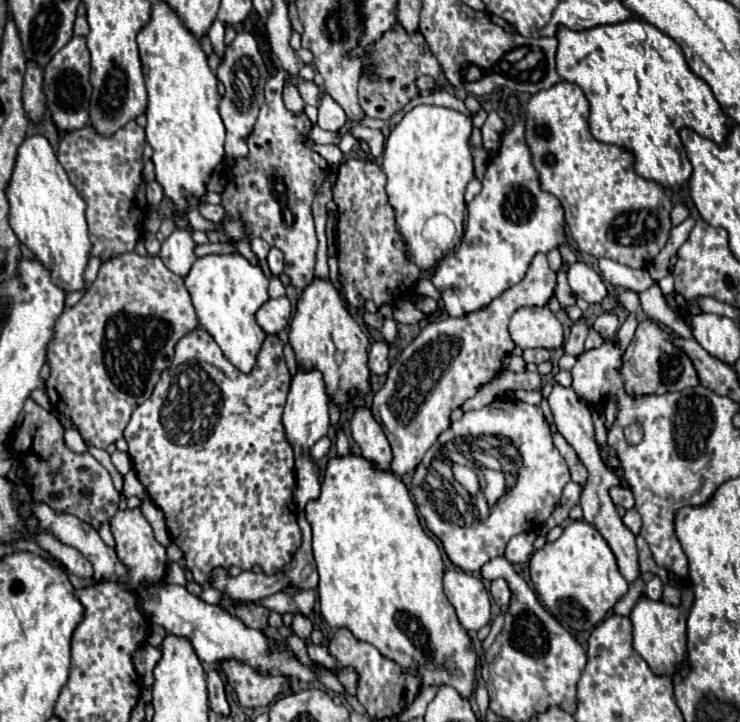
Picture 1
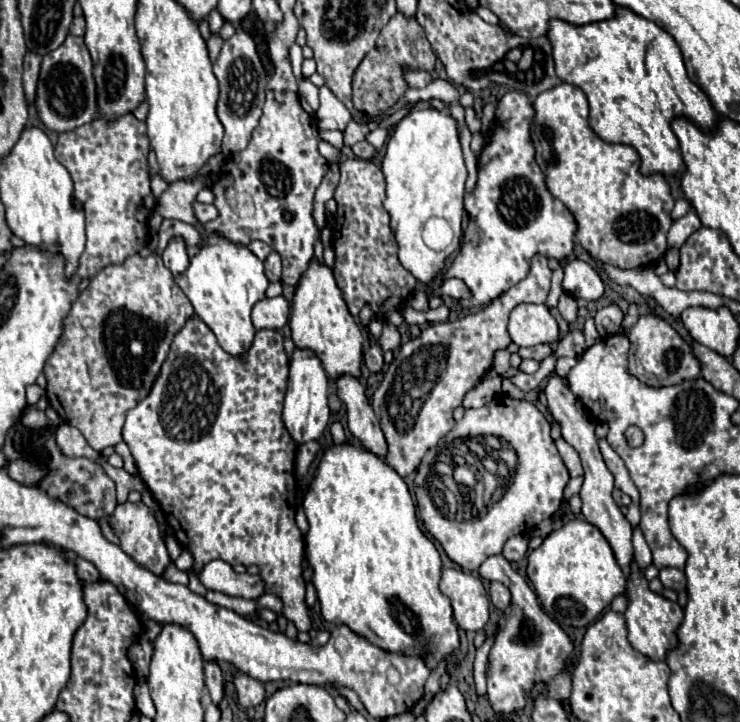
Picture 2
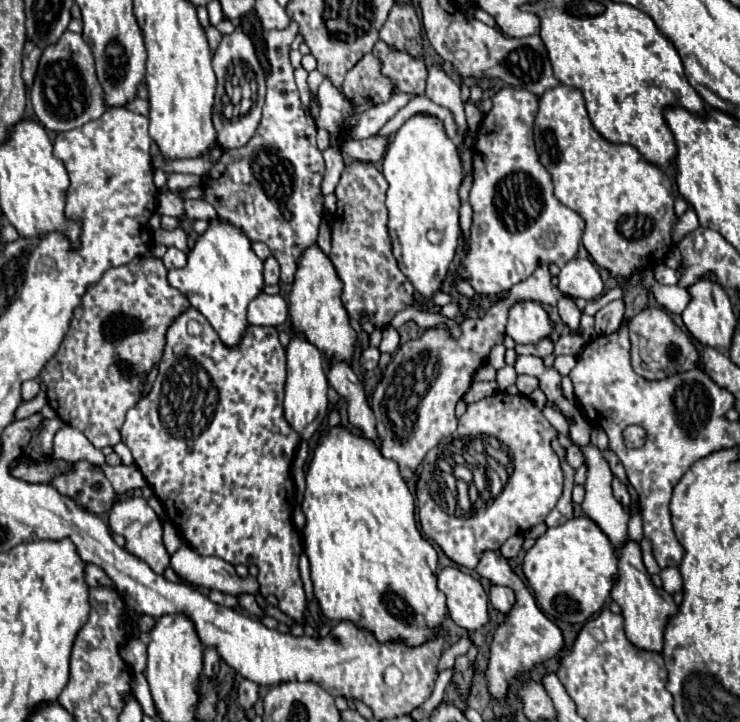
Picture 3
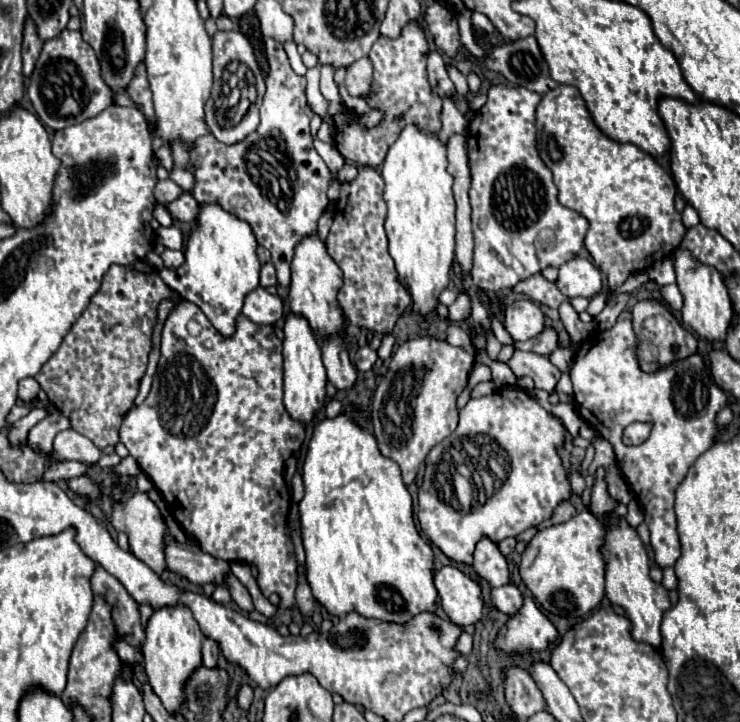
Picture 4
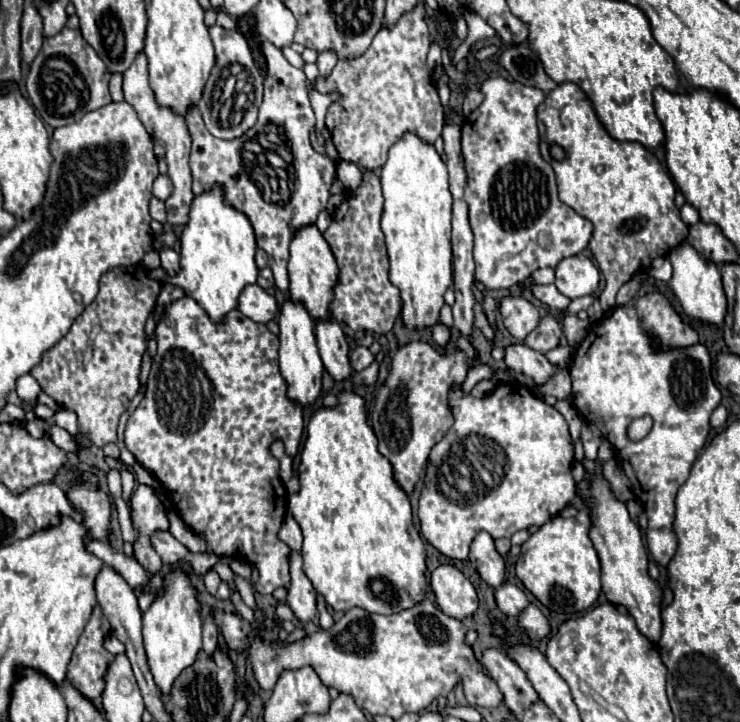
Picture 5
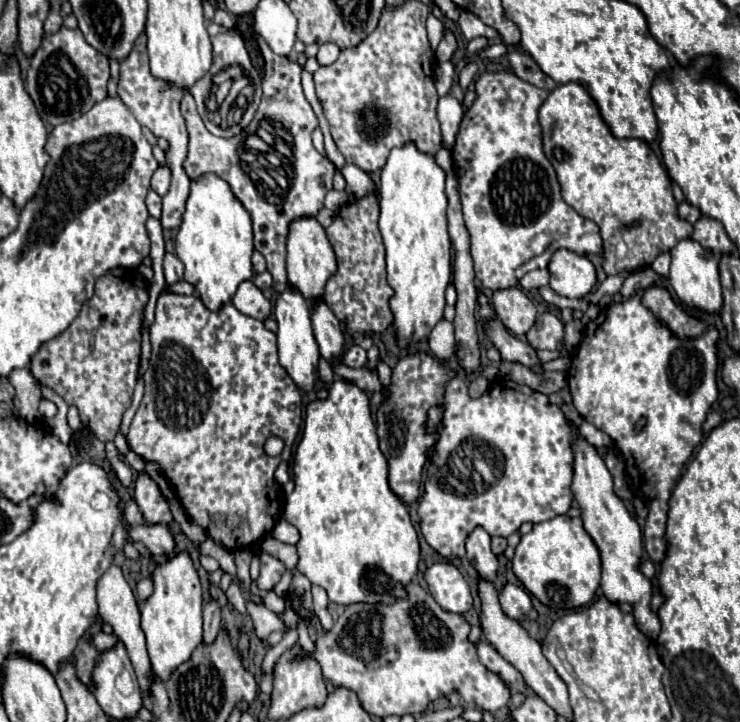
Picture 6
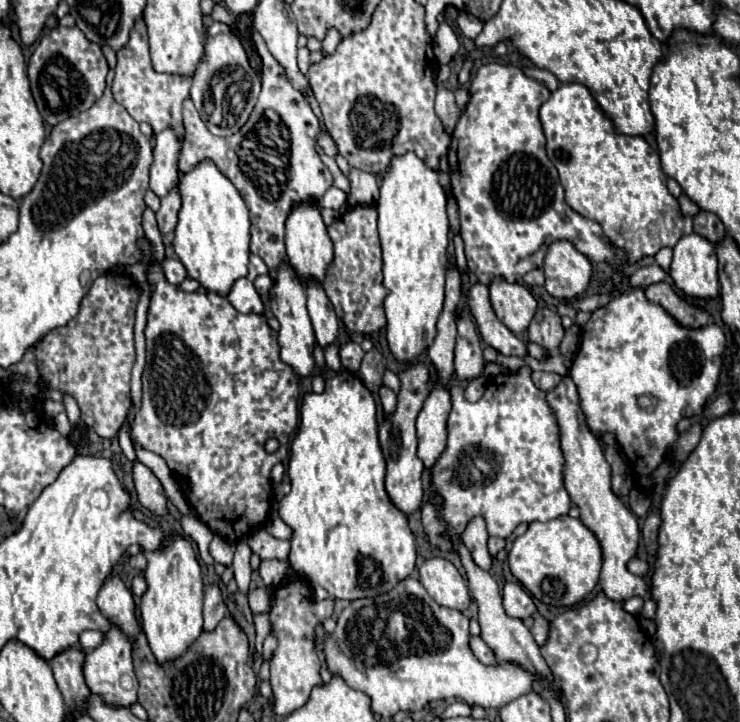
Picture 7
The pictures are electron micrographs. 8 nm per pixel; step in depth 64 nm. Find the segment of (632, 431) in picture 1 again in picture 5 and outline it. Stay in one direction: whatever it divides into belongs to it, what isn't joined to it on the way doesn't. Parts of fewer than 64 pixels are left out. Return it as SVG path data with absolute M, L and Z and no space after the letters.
M634 420L634 422L628 426L628 436L630 436L630 440L638 442L638 440L646 438L650 430L652 430L652 420Z

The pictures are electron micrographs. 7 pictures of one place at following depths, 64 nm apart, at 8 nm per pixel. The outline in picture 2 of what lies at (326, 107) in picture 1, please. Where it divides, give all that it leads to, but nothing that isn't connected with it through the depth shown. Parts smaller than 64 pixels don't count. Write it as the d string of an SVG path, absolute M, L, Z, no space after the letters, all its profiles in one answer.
M322 86L320 88L320 108L316 112L316 126L320 130L344 130L346 124L352 120L352 114L336 96Z

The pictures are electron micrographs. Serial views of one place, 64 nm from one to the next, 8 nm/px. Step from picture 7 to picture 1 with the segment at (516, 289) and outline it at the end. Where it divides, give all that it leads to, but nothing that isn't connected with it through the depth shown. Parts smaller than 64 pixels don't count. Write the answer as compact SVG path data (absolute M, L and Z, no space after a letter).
M546 306L516 310L510 320L510 336L522 350L526 348L558 350L564 346L562 324Z

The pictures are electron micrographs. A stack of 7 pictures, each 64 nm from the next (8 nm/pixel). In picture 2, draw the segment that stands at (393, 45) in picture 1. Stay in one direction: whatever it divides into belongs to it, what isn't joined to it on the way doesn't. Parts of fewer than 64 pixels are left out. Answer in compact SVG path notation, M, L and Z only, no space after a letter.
M400 14L392 16L390 22L380 30L380 36L376 40L376 46L364 56L360 68L354 76L354 108L358 112L364 112L368 116L380 116L388 112L410 88L404 80L404 66L412 70L424 70L434 72L436 68L436 56L424 36L424 30L420 24L412 18L404 18Z

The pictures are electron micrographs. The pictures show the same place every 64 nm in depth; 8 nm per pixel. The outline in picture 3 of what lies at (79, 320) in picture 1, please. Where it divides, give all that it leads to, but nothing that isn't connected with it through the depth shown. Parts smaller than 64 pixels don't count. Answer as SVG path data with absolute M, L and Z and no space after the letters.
M136 256L124 266L106 270L96 284L88 286L80 306L74 310L70 328L58 352L40 372L40 380L46 384L48 404L66 424L78 428L94 448L116 446L120 442L120 428L124 424L126 410L130 410L144 396L146 378L164 354L168 328L190 308L188 298L170 286L166 274L168 270L156 256Z

